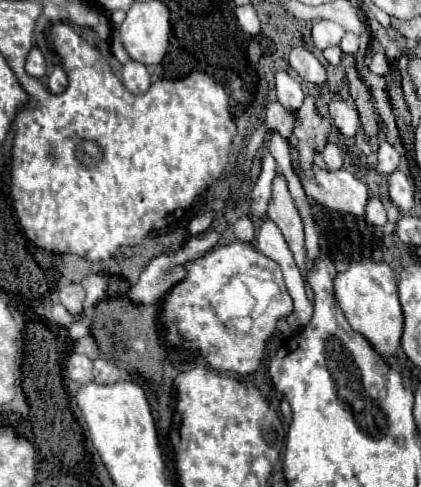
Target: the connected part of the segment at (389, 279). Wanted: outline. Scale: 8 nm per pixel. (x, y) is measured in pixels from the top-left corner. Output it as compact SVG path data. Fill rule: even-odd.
M357 260L335 276L335 300L339 302L351 328L363 334L381 356L395 356L401 346L403 312L397 298L397 280L387 262Z

